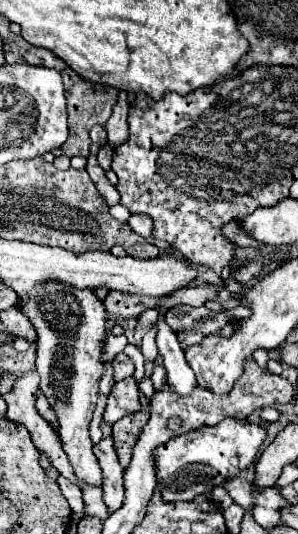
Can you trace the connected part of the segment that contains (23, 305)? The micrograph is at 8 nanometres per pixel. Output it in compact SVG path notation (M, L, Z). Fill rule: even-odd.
M45 284L31 296L29 302L19 302L19 308L33 326L37 328L37 372L41 378L41 392L51 402L57 420L59 420L59 440L63 442L63 450L69 456L69 462L75 468L75 474L89 482L101 486L101 468L93 454L93 442L89 436L89 422L93 416L93 410L99 400L99 380L105 374L105 360L103 360L103 336L107 328L107 314L103 308L103 302L91 292L91 290L75 290L67 284Z

